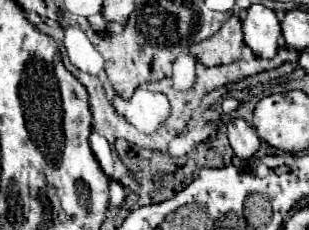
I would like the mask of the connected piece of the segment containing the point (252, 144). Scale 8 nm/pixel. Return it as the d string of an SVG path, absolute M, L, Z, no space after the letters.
M234 119L228 123L228 139L236 157L244 161L260 149L260 139L256 131L244 119Z

